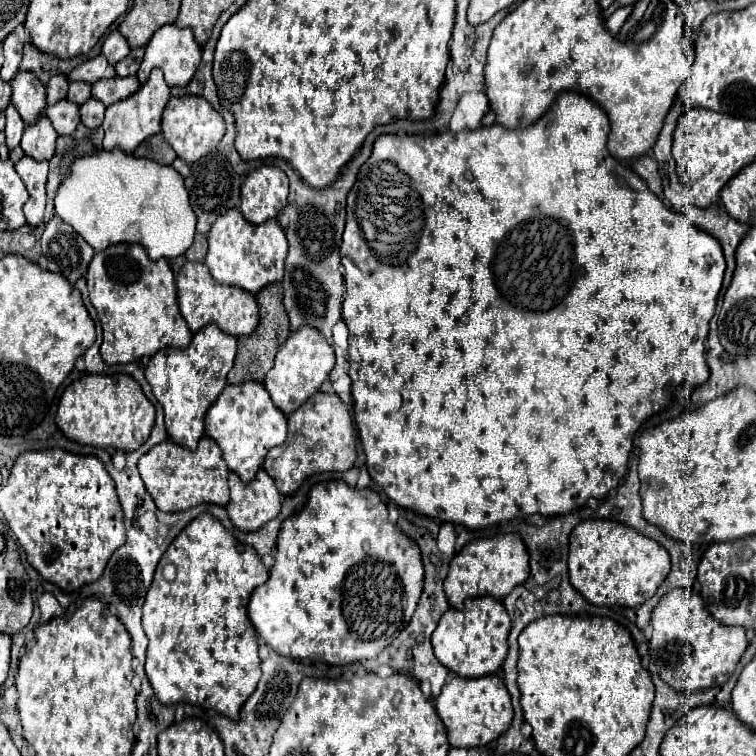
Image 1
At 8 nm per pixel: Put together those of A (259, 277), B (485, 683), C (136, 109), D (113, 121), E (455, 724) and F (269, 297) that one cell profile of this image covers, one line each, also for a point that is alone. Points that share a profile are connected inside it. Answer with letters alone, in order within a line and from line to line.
A
B E
C D
F

